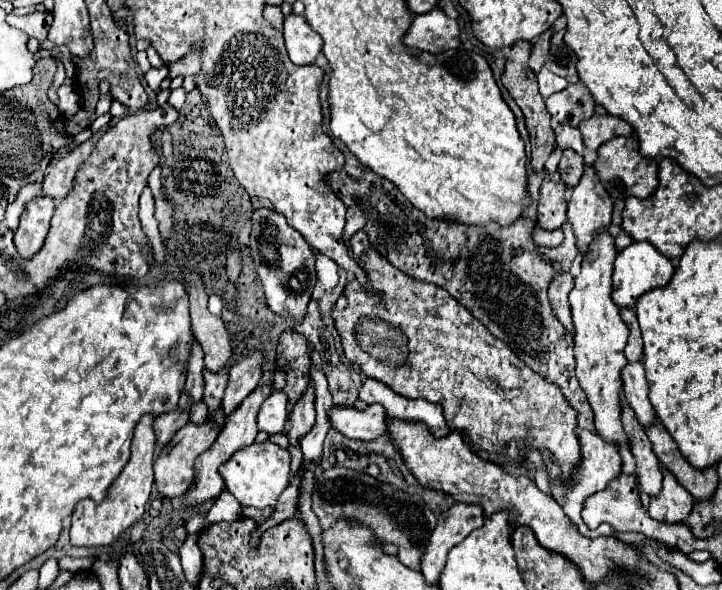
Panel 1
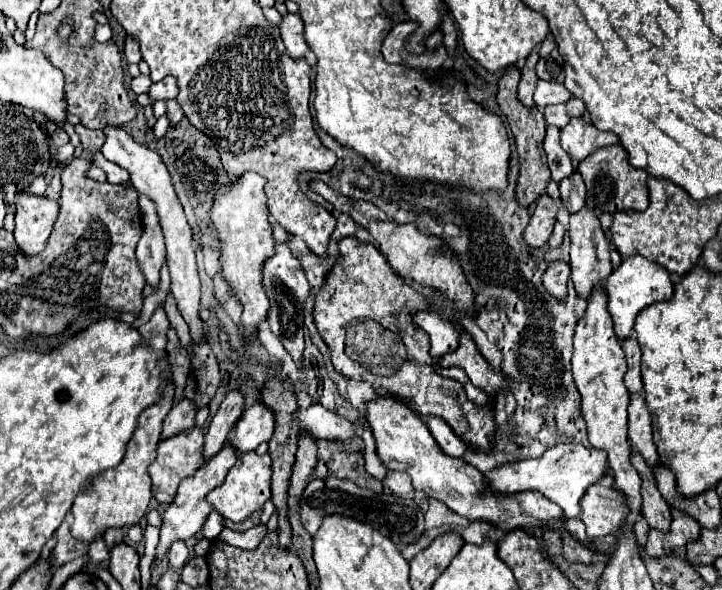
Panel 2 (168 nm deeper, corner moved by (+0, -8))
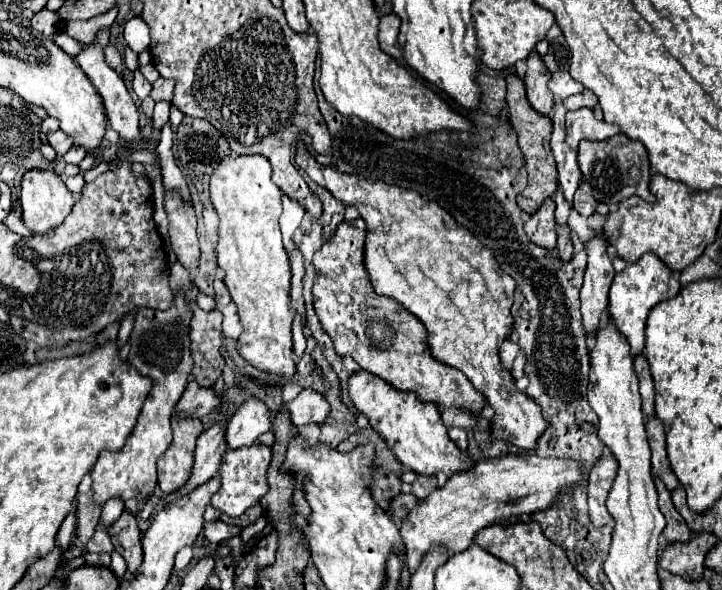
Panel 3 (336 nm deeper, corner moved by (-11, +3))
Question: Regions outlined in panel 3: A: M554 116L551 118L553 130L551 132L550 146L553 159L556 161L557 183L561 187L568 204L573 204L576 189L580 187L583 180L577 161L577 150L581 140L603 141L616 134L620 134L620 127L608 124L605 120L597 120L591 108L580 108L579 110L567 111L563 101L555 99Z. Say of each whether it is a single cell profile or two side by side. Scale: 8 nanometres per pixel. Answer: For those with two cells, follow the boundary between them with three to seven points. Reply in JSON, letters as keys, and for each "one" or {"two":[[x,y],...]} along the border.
{"A":{"two":[[567,111],[564,115],[564,141],[576,151]]}}

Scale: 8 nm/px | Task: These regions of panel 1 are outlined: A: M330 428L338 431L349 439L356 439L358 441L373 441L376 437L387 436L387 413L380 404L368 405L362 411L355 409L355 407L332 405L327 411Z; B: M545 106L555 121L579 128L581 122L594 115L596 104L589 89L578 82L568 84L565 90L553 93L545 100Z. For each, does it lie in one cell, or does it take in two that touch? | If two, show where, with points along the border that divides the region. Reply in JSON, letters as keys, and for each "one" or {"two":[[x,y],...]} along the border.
{"A":"one","B":"one"}

